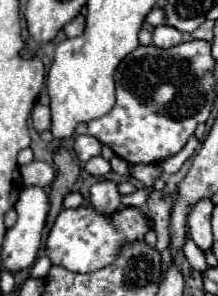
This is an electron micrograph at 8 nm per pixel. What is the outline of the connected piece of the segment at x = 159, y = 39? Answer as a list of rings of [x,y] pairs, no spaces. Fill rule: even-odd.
[[[161,25],[153,31],[153,45],[159,49],[171,49],[179,43],[183,43],[185,35],[179,33],[177,29],[171,29],[169,25]]]

